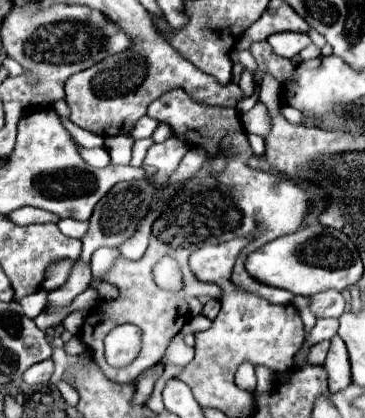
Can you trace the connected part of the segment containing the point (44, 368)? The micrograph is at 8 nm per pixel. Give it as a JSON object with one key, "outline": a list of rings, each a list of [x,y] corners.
{"outline":[[[47,359],[43,363],[37,363],[35,367],[29,367],[23,373],[23,381],[29,385],[41,385],[41,383],[49,383],[51,375],[53,375],[53,361]]]}

